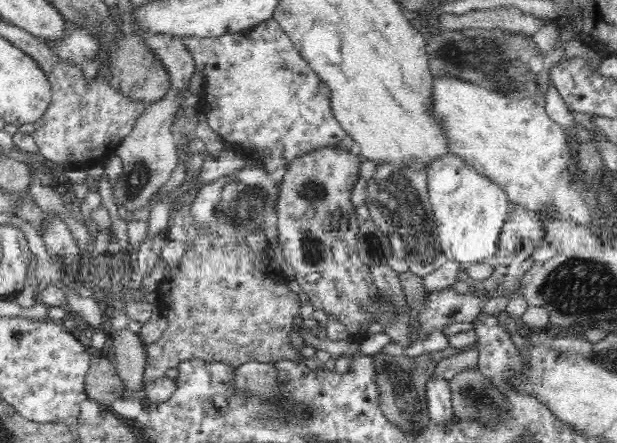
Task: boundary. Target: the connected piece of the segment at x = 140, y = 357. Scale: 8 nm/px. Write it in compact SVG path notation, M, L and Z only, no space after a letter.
M124 329L112 334L117 347L114 353L116 376L122 381L125 390L138 392L144 384L144 365L146 364L146 351L141 336Z

